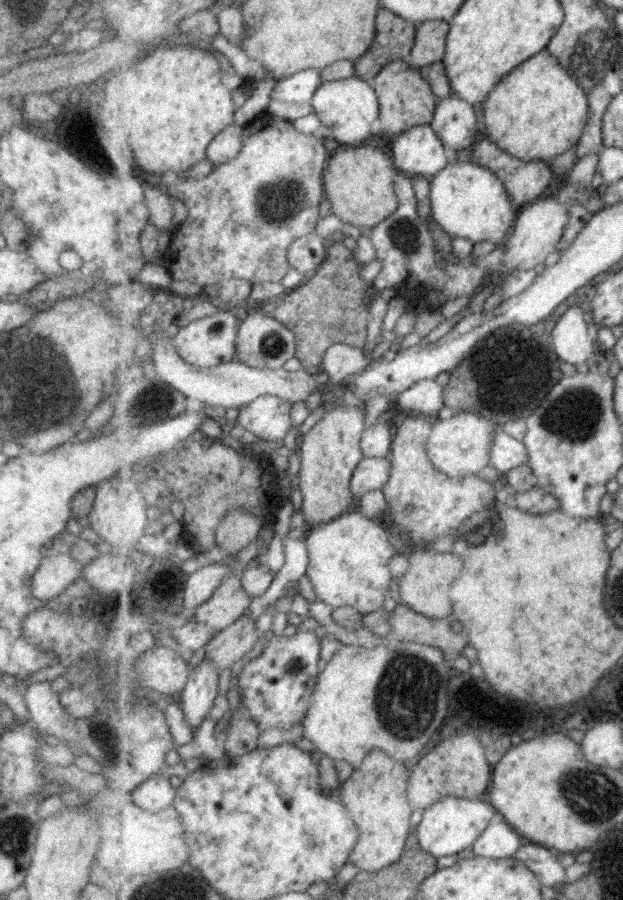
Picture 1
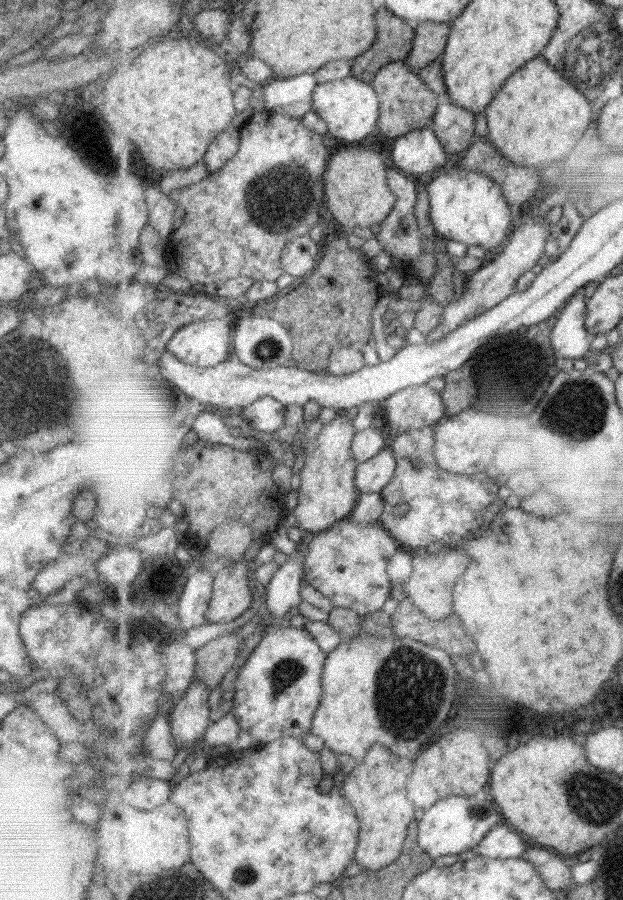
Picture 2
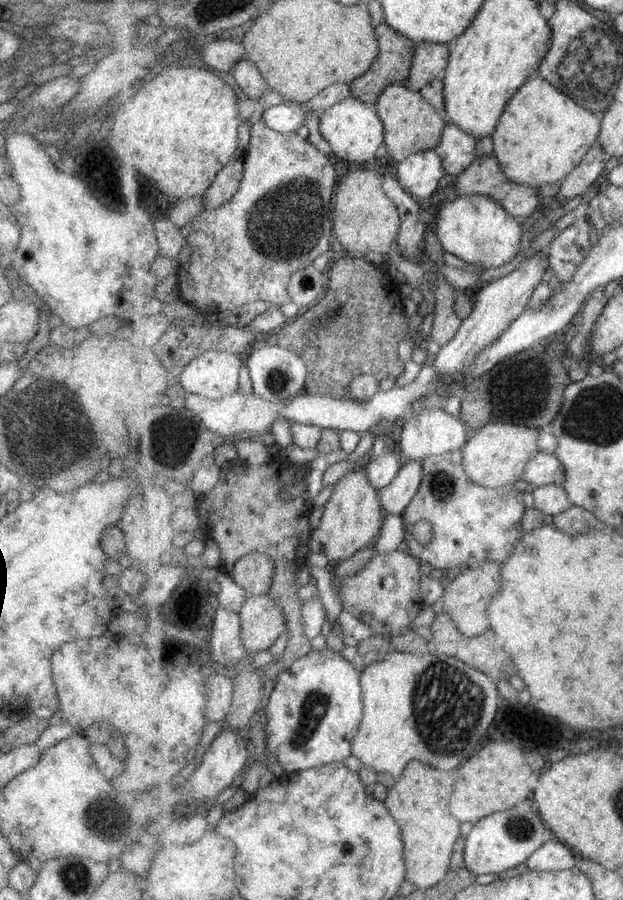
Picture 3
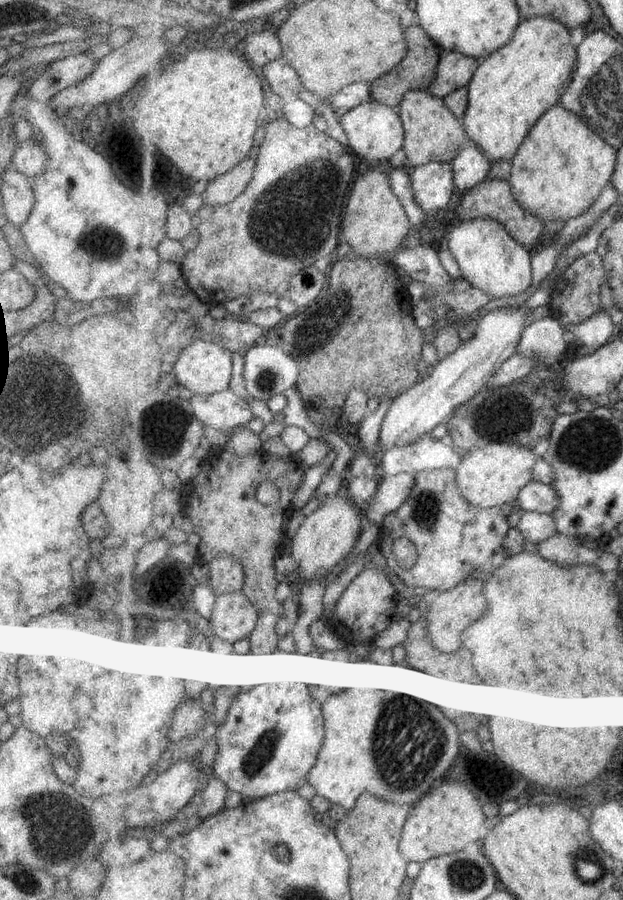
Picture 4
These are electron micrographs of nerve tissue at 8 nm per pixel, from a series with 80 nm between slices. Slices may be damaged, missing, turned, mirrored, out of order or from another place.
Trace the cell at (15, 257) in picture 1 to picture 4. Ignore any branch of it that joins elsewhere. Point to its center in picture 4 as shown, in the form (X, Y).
(9, 291)

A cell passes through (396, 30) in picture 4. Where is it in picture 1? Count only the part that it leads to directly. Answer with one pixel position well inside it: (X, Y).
(307, 19)

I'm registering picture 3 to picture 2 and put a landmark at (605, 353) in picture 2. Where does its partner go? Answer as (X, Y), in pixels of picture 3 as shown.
(622, 361)

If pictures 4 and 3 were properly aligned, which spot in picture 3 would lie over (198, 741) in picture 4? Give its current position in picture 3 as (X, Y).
(240, 722)

